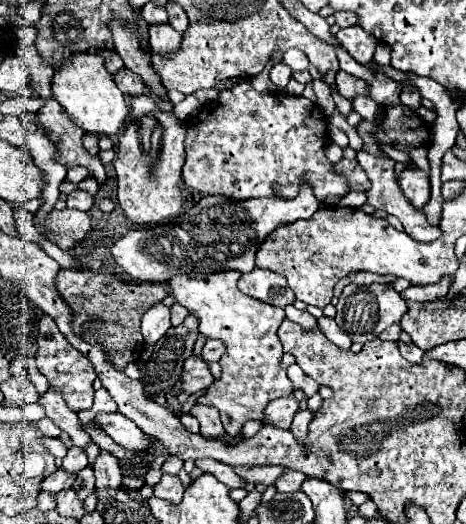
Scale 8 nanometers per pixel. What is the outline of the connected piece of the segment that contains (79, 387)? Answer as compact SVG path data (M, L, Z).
M69 367L71 371L65 375L45 375L51 387L59 387L63 391L63 399L73 411L89 409L93 405L93 381L97 379L95 369L85 367Z

